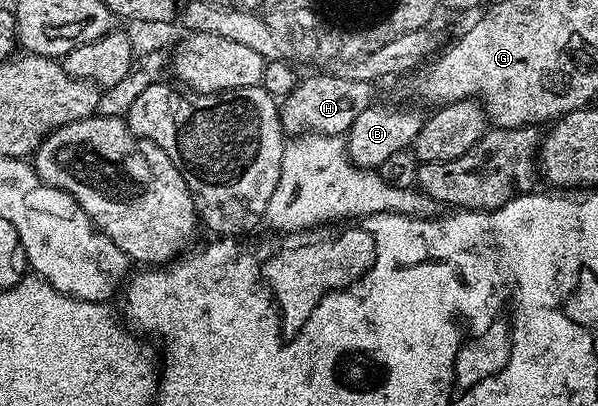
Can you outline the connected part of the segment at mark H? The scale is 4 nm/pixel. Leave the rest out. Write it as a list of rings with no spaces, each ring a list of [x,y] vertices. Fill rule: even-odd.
[[[331,71],[305,76],[298,82],[295,91],[280,102],[281,127],[286,134],[322,133],[328,137],[348,134],[351,123],[374,104],[374,86],[367,81],[339,79]]]

